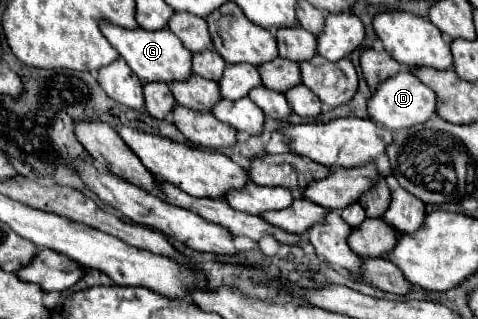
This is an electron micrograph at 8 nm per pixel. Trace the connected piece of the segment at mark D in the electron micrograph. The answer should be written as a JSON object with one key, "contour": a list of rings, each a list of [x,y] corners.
{"contour":[[[401,69],[397,75],[383,79],[383,83],[379,83],[375,93],[367,101],[367,111],[375,123],[383,125],[385,129],[397,131],[397,129],[419,125],[431,119],[433,115],[437,115],[435,103],[437,103],[435,93],[425,83],[421,83],[415,75],[411,75],[407,69]]]}

